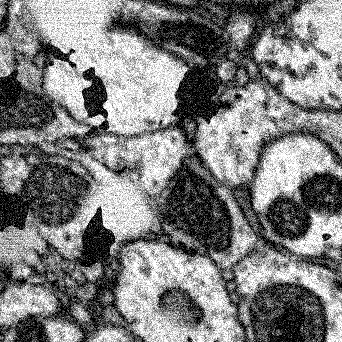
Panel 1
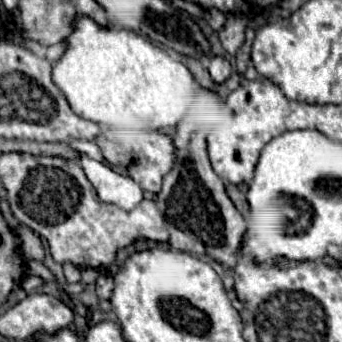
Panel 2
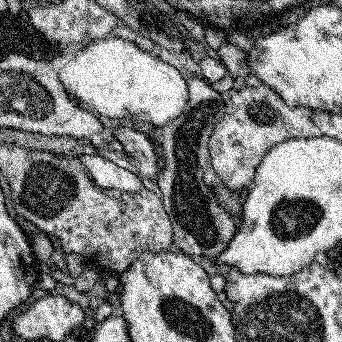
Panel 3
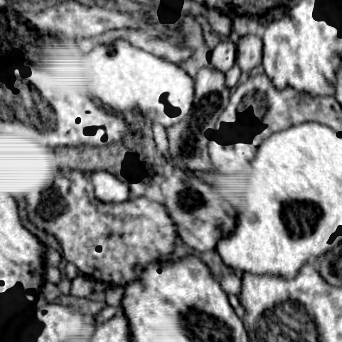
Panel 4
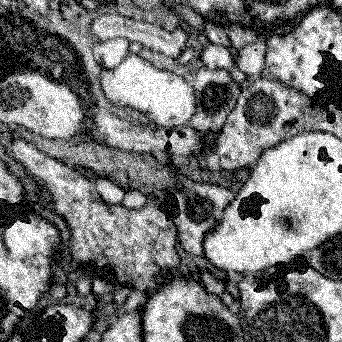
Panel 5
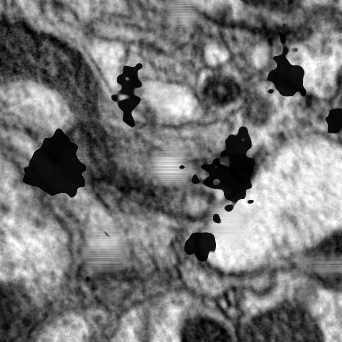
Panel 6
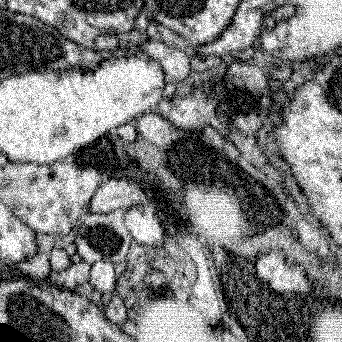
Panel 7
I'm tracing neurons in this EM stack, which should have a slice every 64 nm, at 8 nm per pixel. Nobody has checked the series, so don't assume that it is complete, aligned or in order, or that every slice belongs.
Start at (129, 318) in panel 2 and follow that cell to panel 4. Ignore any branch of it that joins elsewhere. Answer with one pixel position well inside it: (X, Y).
(198, 341)

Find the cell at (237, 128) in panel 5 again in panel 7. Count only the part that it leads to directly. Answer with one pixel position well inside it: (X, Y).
(51, 198)

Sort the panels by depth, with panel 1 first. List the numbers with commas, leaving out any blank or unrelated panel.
1, 2, 3, 4, 5, 6, 7

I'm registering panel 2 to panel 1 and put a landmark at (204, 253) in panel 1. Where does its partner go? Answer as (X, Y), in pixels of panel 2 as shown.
(203, 254)

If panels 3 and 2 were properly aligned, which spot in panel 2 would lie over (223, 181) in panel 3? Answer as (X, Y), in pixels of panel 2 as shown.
(223, 175)

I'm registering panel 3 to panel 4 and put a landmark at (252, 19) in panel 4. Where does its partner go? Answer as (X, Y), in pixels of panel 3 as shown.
(241, 35)

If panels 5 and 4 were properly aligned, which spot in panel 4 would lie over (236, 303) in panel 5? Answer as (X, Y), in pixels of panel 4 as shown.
(240, 307)

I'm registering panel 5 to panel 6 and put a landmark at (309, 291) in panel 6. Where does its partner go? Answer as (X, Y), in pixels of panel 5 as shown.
(311, 285)

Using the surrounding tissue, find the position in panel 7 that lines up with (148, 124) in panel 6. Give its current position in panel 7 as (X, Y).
(179, 226)

